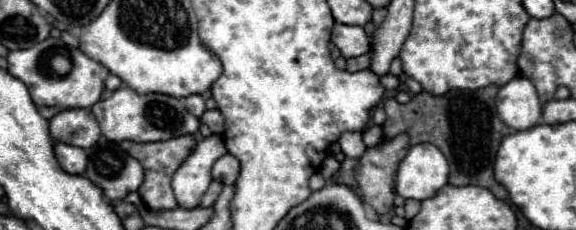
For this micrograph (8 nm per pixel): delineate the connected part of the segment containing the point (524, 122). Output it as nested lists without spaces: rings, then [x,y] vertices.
[[[516,76],[500,88],[496,106],[502,122],[514,130],[528,130],[536,126],[542,116],[542,104],[534,84],[522,76]]]

